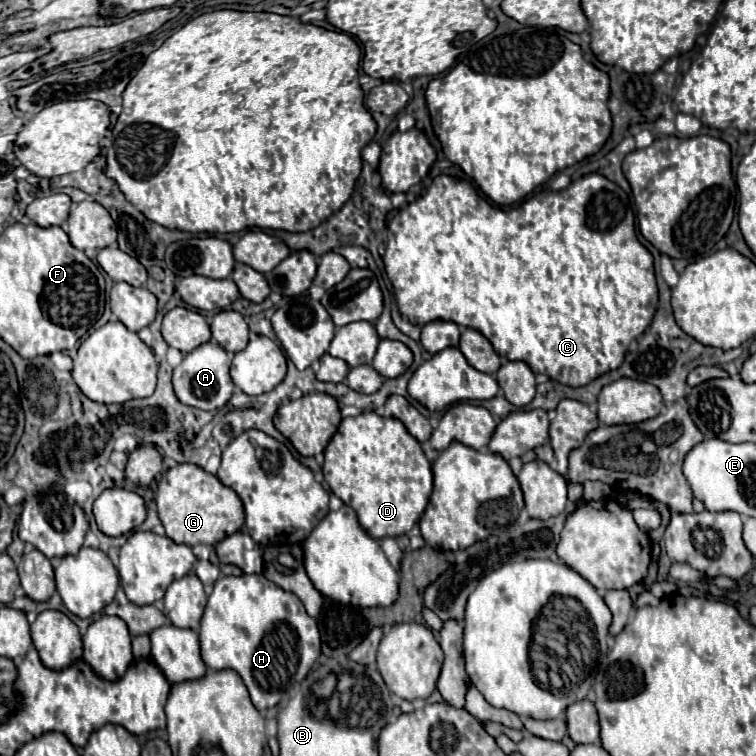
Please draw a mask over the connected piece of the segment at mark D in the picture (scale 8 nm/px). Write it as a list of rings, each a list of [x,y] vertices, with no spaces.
[[[364,411],[356,417],[342,419],[336,435],[324,451],[322,469],[330,491],[356,511],[360,527],[372,539],[398,537],[408,533],[414,523],[418,523],[432,493],[432,469],[420,443],[406,431],[402,421],[396,417],[380,417],[374,411]]]

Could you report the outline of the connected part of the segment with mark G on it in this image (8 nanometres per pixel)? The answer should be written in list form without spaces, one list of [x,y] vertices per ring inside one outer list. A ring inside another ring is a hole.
[[[180,463],[168,469],[158,481],[156,505],[166,535],[184,545],[216,545],[244,525],[244,507],[234,489],[222,485],[216,475],[206,473],[192,463]]]

